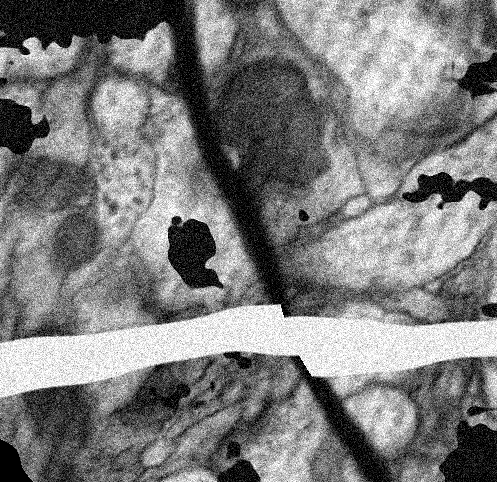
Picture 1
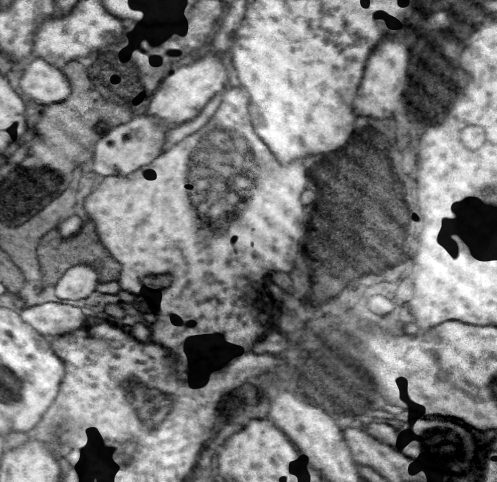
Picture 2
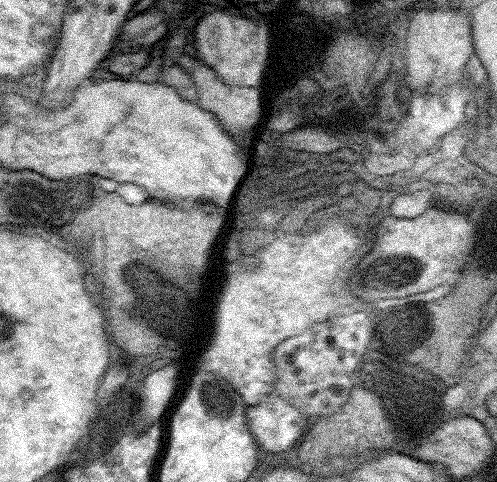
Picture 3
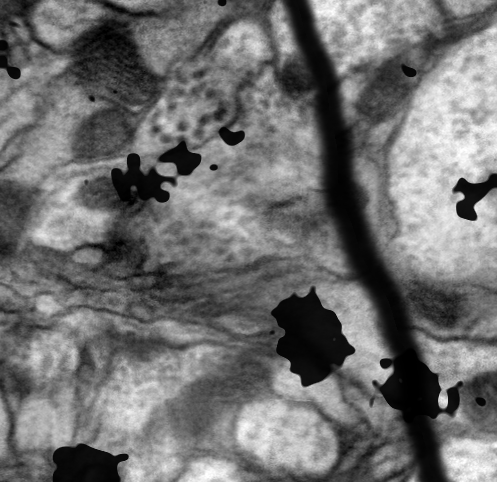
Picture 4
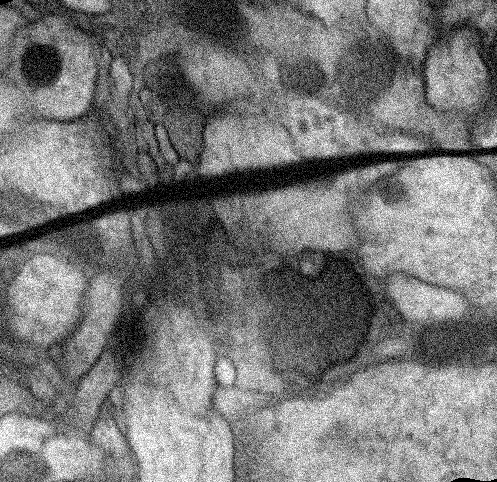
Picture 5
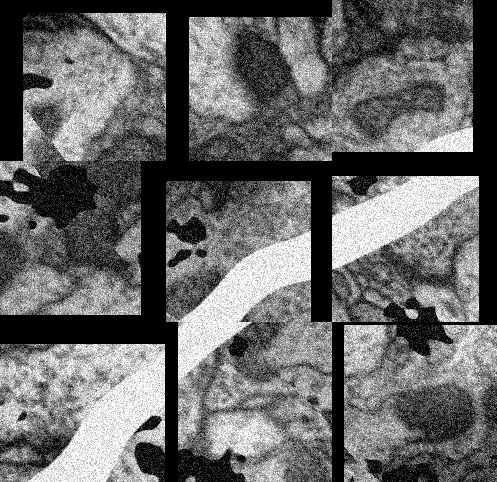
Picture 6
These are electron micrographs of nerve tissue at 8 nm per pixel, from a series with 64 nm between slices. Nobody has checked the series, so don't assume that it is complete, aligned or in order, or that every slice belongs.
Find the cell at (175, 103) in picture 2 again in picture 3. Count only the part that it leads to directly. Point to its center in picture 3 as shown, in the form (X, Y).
(274, 426)

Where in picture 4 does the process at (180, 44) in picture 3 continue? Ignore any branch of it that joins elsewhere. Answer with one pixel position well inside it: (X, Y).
(362, 447)

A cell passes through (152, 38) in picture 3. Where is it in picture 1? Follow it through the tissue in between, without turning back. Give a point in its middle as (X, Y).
(450, 384)

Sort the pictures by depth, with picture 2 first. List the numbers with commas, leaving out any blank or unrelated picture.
2, 6, 5, 1, 4, 3

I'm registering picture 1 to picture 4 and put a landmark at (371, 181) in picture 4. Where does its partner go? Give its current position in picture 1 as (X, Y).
(294, 54)

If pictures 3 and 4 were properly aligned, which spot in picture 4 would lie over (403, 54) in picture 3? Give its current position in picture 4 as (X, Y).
(81, 409)

